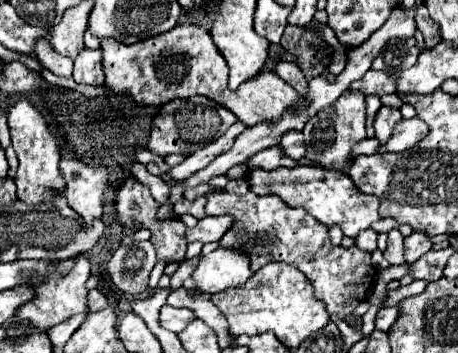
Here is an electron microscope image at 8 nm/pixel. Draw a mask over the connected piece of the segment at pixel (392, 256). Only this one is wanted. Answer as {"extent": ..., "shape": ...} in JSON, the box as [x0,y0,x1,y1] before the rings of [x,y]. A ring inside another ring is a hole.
{"extent":[383,230,405,264],"shape":[[[391,230],[387,236],[389,236],[389,242],[387,242],[387,250],[383,252],[385,260],[389,264],[403,264],[405,262],[405,258],[403,258],[405,248],[403,248],[403,236],[401,236],[401,232],[399,230]]]}

